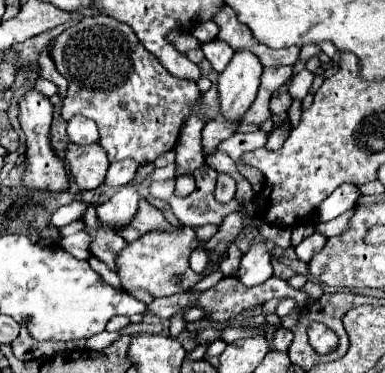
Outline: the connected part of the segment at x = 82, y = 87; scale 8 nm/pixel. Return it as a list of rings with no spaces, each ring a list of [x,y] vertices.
[[[87,17],[65,29],[59,37],[55,37],[55,45],[51,57],[61,75],[67,75],[69,89],[63,101],[63,117],[69,121],[73,115],[85,115],[93,119],[101,133],[101,147],[107,151],[109,161],[133,159],[141,165],[155,161],[161,153],[175,147],[181,123],[191,113],[191,101],[199,97],[199,89],[193,81],[177,79],[163,65],[159,65],[157,57],[151,55],[137,39],[135,31],[119,23],[111,17]]]

